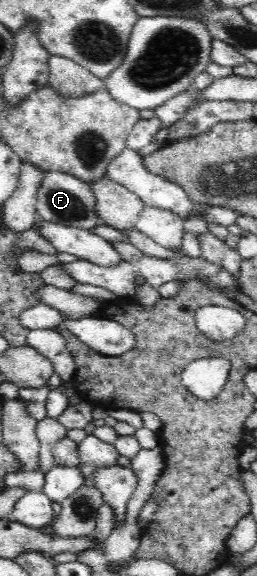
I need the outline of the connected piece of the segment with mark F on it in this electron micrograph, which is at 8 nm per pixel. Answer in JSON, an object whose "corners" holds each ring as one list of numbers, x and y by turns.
{"corners":[[49,171,45,172,44,181,38,192,38,202,35,205,36,215,42,221,91,230,101,223,95,212,95,202,95,193,92,191,91,183,82,181,70,173]]}

